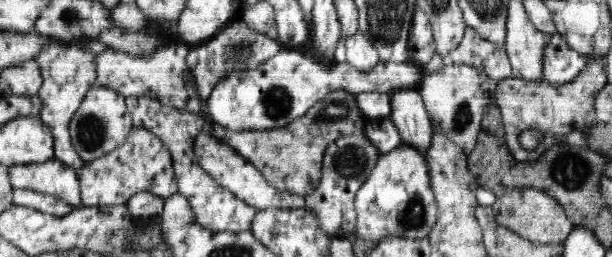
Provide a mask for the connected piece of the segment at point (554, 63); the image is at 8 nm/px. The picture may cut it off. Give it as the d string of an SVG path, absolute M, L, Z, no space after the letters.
M558 32L548 38L543 50L543 80L561 85L573 78L585 67L585 55L574 50Z

